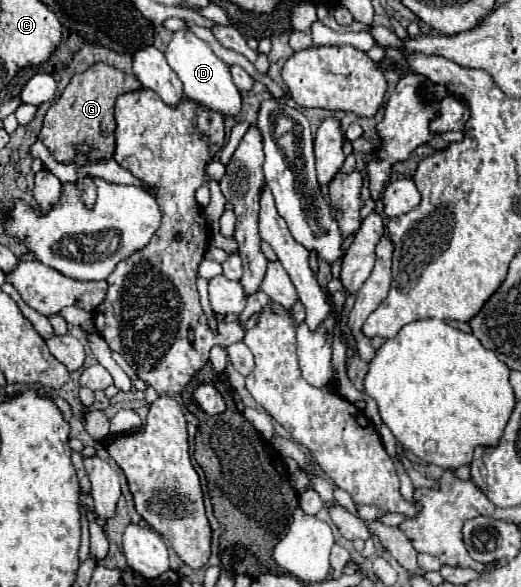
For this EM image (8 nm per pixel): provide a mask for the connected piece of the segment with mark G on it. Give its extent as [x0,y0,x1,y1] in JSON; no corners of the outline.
[38,64,124,162]

